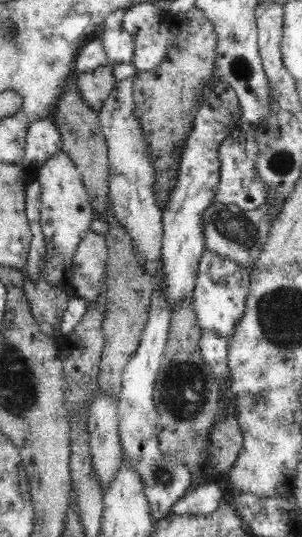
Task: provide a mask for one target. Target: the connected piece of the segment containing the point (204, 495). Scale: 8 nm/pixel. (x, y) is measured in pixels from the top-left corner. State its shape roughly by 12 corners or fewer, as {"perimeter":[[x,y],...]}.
{"perimeter":[[218,484],[190,488],[172,512],[214,514],[222,500]]}

